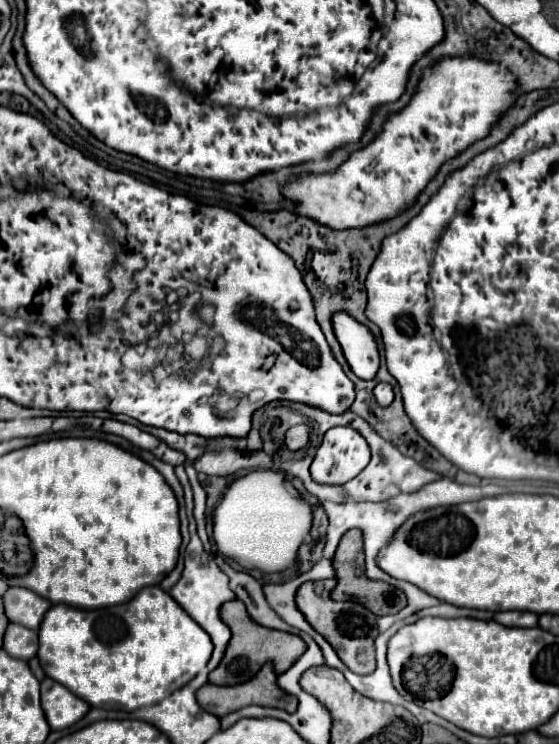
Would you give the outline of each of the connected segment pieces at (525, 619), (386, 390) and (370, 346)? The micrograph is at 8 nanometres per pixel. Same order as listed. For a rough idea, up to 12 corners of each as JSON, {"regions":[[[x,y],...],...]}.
{"regions":[[[497,612],[493,620],[505,626],[533,628],[537,614]],[[385,382],[377,384],[373,394],[379,406],[393,402],[393,390]],[[339,312],[333,328],[353,374],[373,380],[379,352],[367,326]]]}

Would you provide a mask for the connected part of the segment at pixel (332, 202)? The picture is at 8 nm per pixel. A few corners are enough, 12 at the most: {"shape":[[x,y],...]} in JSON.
{"shape":[[449,58],[295,212],[363,228],[413,204],[511,104],[499,64]]}

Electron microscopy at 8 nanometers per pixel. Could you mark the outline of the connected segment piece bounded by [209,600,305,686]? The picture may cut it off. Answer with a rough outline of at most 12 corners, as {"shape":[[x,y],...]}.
{"shape":[[241,600],[221,606],[233,636],[211,684],[243,684],[265,662],[283,674],[299,636],[255,624]]}

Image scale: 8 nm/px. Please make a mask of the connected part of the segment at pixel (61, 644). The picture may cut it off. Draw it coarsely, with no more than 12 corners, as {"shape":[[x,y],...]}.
{"shape":[[159,586],[51,606],[41,666],[89,706],[153,706],[209,634]]}

